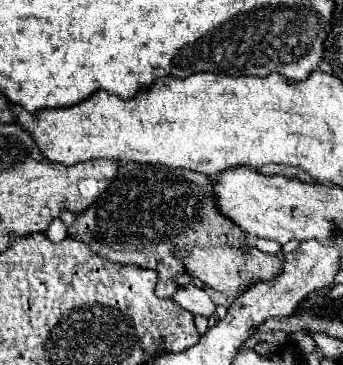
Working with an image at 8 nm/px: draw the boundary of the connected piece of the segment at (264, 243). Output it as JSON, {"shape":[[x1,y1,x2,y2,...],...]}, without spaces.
{"shape":[[257,239,254,246,268,254,277,254,282,251,282,246,279,243,267,239]]}

